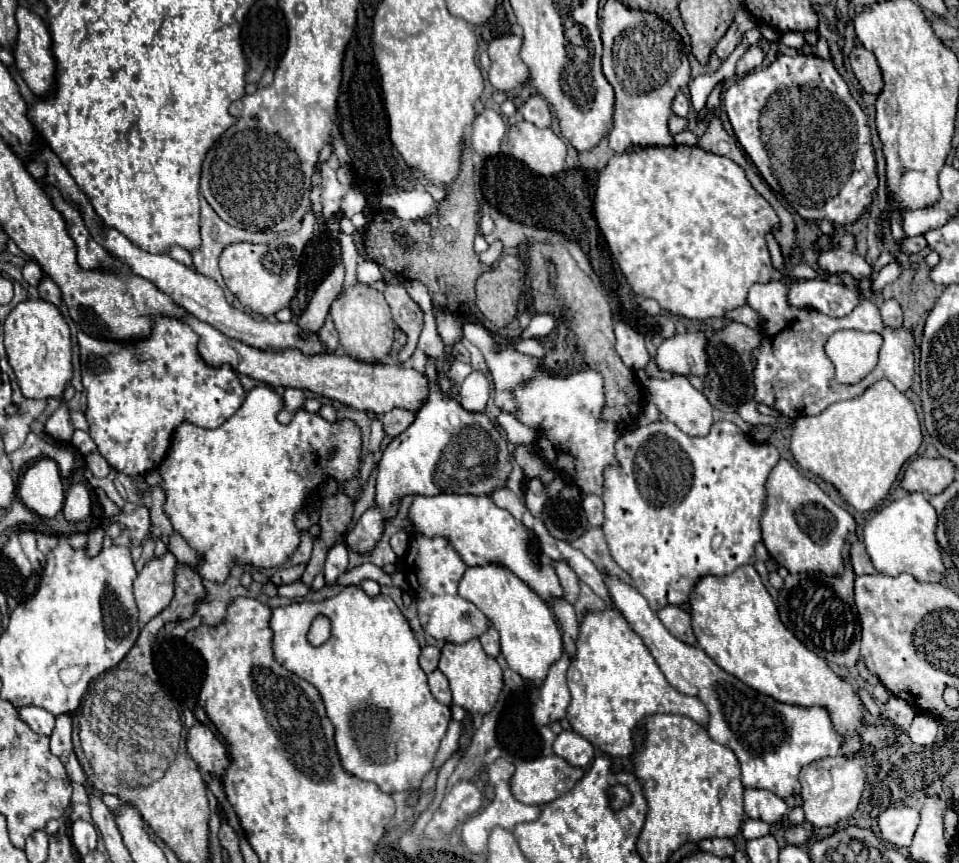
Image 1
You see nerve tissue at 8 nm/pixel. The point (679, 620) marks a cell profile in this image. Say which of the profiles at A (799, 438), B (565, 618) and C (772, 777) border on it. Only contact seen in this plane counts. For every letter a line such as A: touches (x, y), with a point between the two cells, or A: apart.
A: apart
B: apart
C: touches (671, 632)

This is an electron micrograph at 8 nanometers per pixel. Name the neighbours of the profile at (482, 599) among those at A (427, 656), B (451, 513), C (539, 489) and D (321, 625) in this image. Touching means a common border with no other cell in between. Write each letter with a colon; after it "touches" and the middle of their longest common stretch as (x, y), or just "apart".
A: apart
B: touches (515, 574)
C: apart
D: apart

